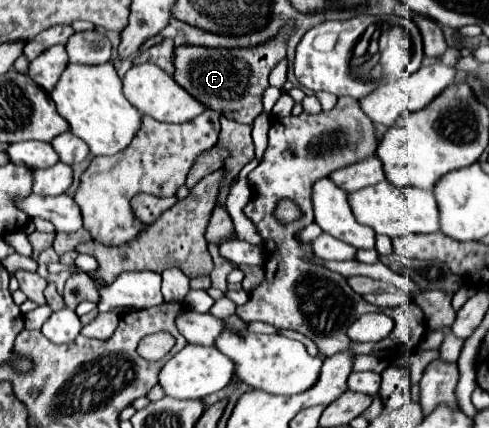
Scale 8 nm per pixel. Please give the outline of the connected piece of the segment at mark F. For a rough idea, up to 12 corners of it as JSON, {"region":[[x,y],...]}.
{"region":[[293,25],[249,49],[175,49],[173,79],[251,125]]}

